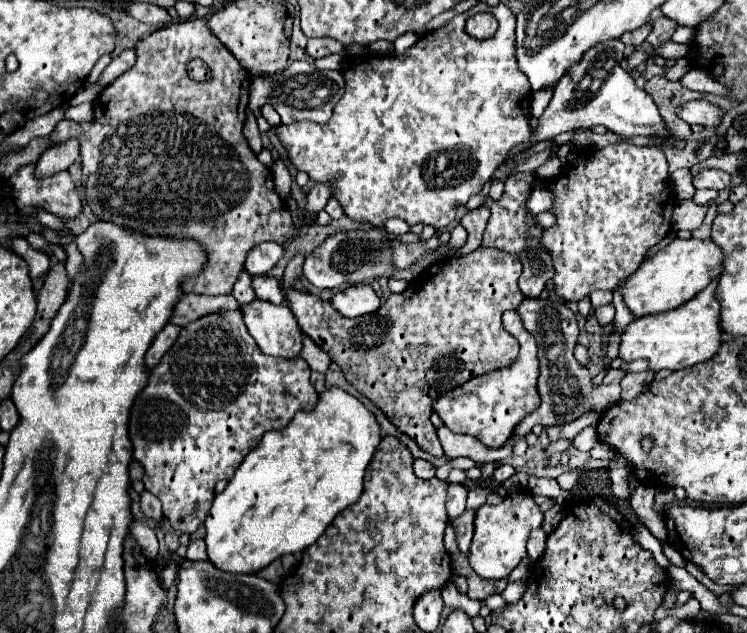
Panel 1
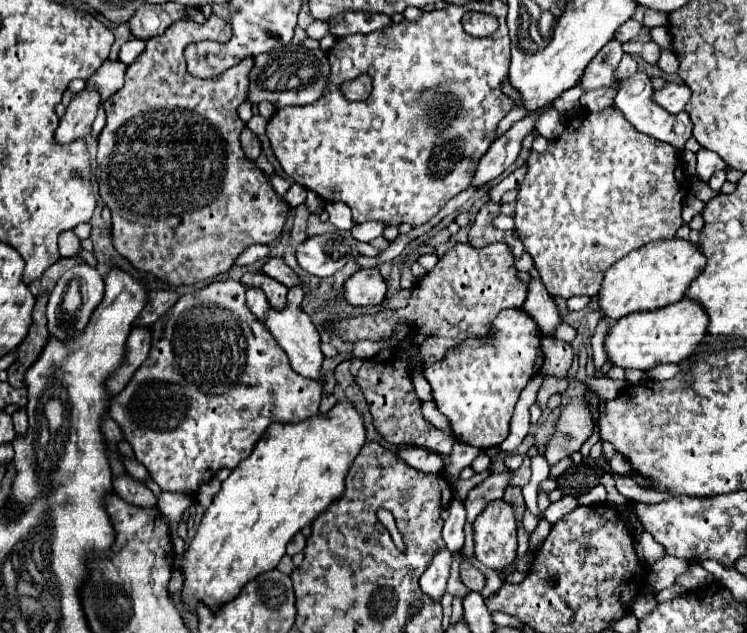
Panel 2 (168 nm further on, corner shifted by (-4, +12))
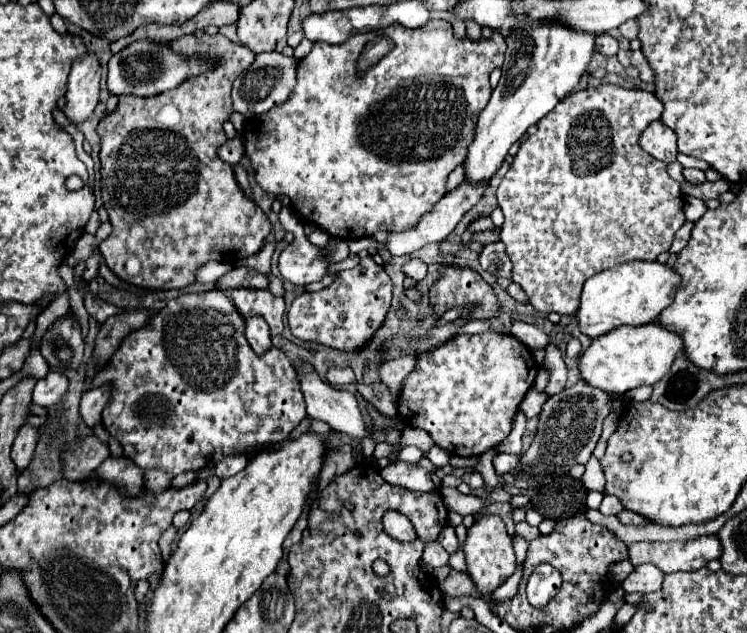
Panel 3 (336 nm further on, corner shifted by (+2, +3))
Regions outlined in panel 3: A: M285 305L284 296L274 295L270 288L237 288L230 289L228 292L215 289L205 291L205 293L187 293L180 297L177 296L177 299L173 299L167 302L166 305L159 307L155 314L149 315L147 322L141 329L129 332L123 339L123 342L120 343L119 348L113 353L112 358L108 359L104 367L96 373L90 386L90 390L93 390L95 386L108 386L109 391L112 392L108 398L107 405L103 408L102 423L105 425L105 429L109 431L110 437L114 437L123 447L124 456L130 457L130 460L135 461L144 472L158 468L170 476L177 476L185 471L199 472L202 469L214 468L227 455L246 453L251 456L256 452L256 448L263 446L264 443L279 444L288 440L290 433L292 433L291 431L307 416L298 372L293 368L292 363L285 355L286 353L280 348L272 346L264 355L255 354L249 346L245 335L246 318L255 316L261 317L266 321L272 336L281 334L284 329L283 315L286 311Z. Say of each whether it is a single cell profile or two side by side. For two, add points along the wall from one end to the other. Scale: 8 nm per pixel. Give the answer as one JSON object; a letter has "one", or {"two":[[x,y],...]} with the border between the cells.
{"A":{"two":[[228,292],[228,297],[237,311],[245,318]]}}

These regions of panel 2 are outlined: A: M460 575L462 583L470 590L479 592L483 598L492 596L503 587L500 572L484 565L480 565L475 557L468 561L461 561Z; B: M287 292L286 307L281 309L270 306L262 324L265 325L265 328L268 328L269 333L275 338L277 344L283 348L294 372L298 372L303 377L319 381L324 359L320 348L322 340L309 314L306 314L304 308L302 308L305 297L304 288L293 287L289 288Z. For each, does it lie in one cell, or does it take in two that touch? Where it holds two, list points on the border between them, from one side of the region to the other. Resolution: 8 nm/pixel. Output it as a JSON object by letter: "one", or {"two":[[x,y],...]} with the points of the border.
{"A":{"two":[[469,560],[484,575],[485,582],[480,593]]},"B":"one"}

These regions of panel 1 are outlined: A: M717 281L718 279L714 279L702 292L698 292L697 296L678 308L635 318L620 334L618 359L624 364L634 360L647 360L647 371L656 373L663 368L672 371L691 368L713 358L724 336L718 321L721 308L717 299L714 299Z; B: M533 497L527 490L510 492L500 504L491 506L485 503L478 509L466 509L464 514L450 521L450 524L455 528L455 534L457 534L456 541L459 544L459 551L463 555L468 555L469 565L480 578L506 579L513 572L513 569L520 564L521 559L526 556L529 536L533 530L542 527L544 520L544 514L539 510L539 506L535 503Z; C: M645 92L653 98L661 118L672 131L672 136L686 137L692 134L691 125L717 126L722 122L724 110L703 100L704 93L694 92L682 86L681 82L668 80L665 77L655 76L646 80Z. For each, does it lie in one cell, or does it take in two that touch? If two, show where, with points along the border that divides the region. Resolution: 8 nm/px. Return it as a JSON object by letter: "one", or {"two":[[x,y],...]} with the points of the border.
{"A":"one","B":{"two":[[476,509],[473,520],[473,535],[469,544],[468,554]]},"C":{"two":[[701,99],[695,98],[684,101],[675,111],[680,119],[690,125]]}}

